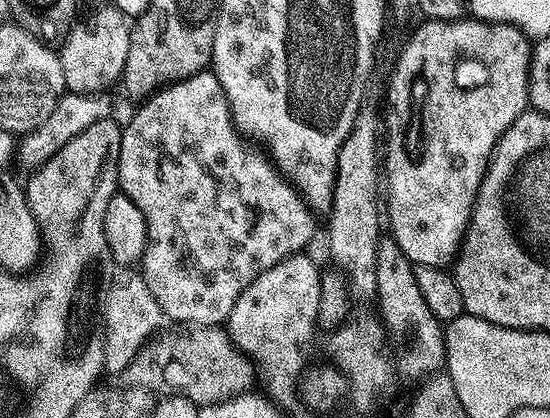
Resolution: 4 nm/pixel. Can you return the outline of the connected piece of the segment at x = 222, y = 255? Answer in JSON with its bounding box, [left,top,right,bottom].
[118,69,314,326]

